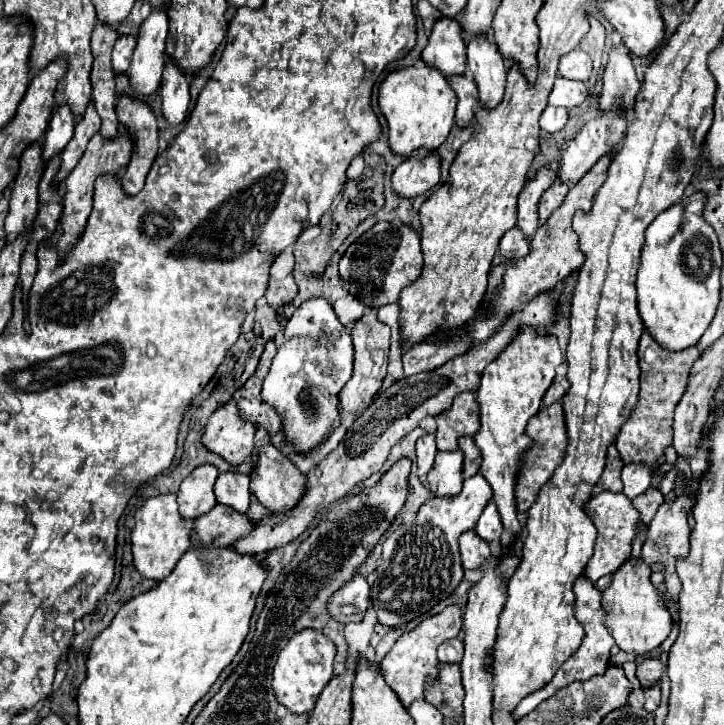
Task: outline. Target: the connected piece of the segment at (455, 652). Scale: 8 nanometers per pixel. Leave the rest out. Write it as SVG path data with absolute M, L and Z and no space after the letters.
M451 638L451 640L443 642L437 650L437 656L439 656L441 662L461 662L461 658L463 658L463 640Z

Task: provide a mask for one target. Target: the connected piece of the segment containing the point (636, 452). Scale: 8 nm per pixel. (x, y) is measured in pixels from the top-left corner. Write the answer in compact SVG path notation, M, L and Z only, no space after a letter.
M645 330L639 340L639 354L641 354L641 394L639 404L635 406L635 412L631 414L631 420L623 424L619 430L619 438L615 440L615 446L621 454L621 460L625 464L647 464L653 466L653 480L651 486L659 488L663 478L659 470L655 468L657 460L665 454L665 448L673 444L673 412L681 400L681 396L687 392L687 378L693 362L701 356L695 346L671 352L657 344L655 338Z

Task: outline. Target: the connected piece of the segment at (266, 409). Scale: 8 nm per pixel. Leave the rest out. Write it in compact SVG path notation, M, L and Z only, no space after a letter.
M271 338L265 346L265 352L261 356L261 362L259 362L255 374L233 394L233 398L239 404L241 416L249 422L255 422L257 426L263 426L271 436L281 432L281 422L283 420L273 406L267 406L267 402L263 402L261 384L263 384L263 380L269 372L269 366L271 366L271 360L273 360L275 352L277 352L277 346L275 346L275 340Z

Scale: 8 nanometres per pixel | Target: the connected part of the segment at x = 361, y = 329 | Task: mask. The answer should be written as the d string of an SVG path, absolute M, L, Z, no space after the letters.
M367 308L363 318L355 324L351 330L353 336L353 348L355 348L355 368L351 380L345 384L345 388L339 392L339 416L341 420L357 414L359 410L367 410L373 402L373 396L381 390L383 378L387 374L389 366L389 336L391 330L387 324L381 324L377 320L377 312L373 308Z

